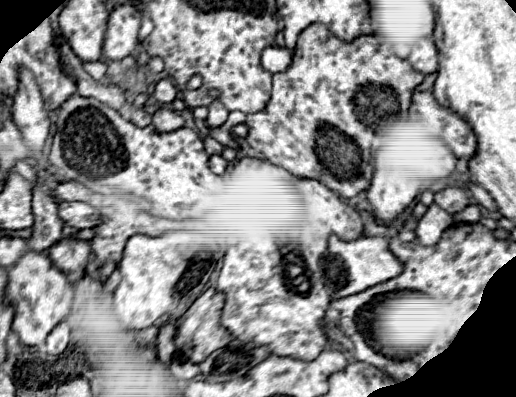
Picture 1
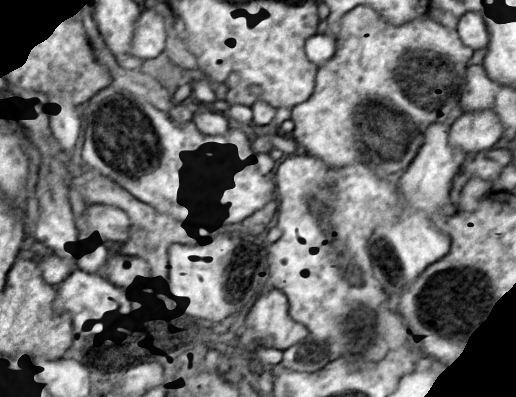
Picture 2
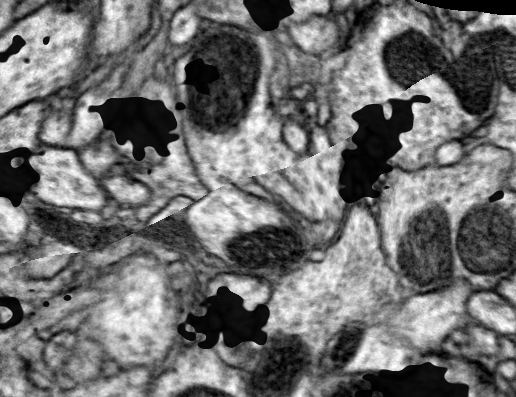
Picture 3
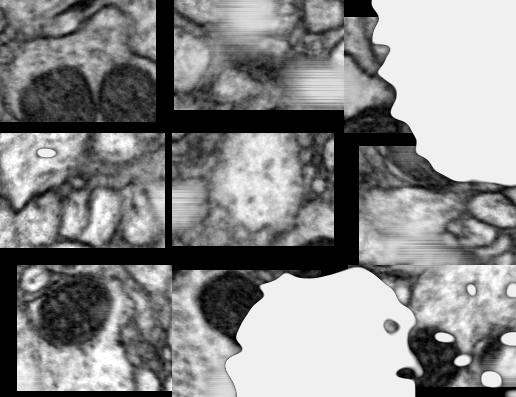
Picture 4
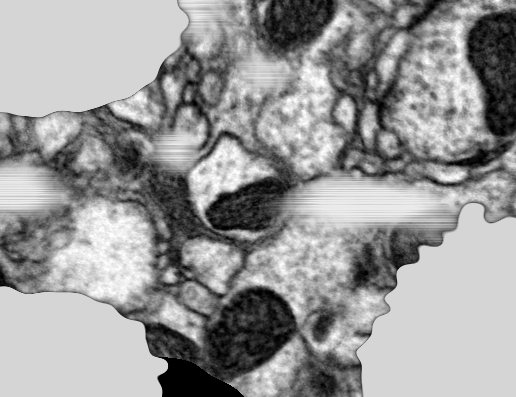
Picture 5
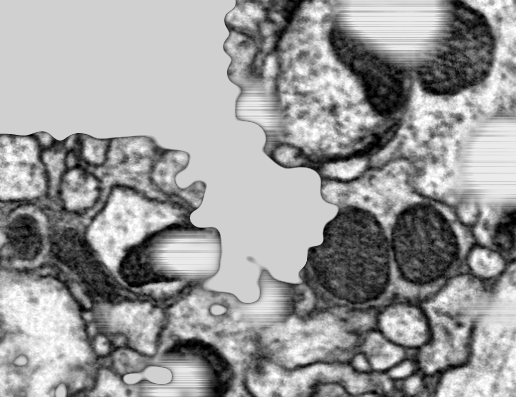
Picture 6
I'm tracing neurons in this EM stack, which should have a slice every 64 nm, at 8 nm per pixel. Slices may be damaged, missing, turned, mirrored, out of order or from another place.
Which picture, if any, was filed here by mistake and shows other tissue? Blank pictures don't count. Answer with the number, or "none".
none

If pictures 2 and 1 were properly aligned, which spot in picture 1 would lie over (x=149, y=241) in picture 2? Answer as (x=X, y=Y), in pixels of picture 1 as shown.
(x=107, y=228)

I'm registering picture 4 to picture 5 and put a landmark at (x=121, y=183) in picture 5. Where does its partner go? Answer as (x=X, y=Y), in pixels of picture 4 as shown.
(x=264, y=94)

